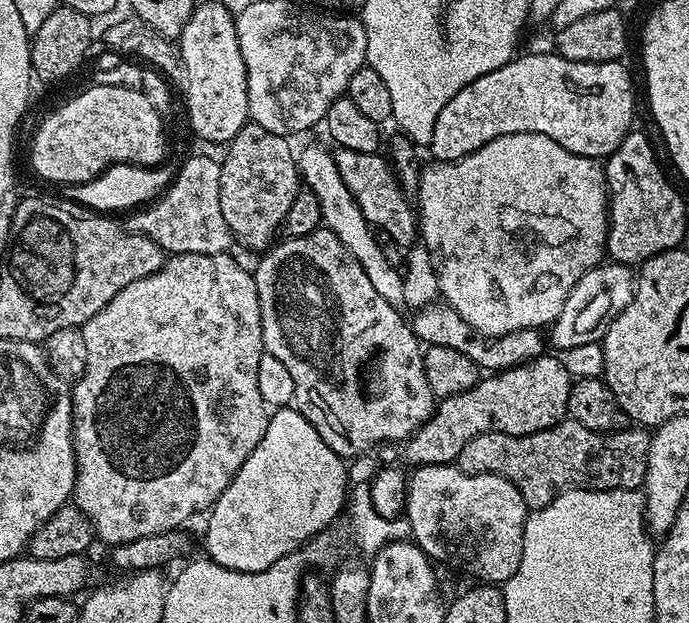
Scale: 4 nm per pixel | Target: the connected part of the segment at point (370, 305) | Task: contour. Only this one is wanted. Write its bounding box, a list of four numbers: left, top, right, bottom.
[254,226,438,458]

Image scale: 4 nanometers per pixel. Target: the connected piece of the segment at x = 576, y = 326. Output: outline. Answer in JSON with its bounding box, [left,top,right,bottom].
[550,262,636,353]

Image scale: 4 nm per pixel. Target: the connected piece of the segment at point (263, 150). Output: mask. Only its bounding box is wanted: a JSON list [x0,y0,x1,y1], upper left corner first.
[220,122,302,250]

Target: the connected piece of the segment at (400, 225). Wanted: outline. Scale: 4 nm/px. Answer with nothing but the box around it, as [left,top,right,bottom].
[334,148,418,246]

